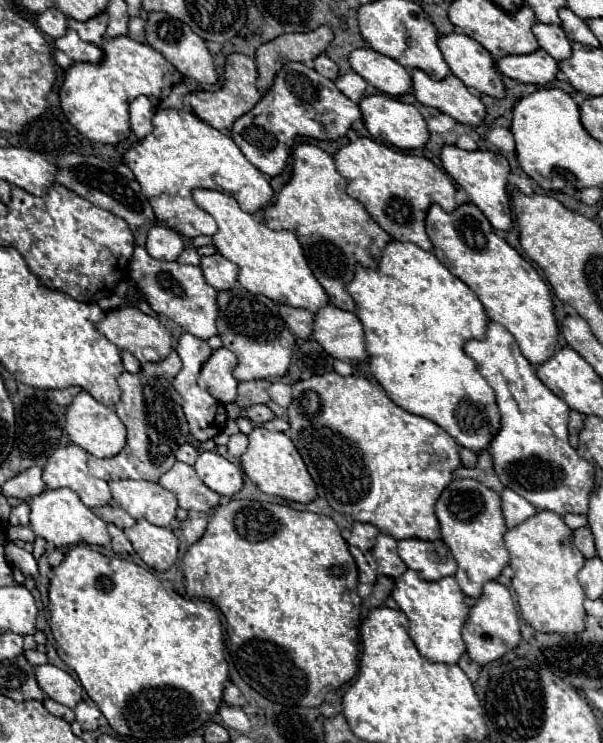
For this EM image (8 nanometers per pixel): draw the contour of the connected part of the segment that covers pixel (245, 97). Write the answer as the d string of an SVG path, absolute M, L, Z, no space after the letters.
M233 53L227 57L225 63L225 83L219 91L199 91L199 93L189 93L187 95L187 105L189 109L203 119L205 123L209 123L215 129L229 129L231 123L241 117L243 113L251 111L253 105L261 99L261 93L255 87L255 79L257 79L257 67L255 67L255 59L241 55L241 53Z

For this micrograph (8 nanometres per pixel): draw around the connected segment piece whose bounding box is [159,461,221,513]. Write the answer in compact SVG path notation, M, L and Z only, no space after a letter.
M179 461L165 475L161 475L159 485L169 489L177 497L179 507L191 513L209 513L221 499L213 489L201 483L193 465Z

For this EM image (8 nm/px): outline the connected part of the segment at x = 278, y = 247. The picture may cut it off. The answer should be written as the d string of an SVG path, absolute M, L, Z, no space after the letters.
M193 189L193 199L197 207L201 207L215 219L219 229L213 235L213 245L217 253L221 253L239 267L237 279L247 291L253 291L255 295L267 295L275 303L287 303L291 307L301 307L311 313L317 313L329 303L329 297L319 281L313 277L293 231L269 229L263 219L262 210L254 214L241 211L239 203L223 191Z

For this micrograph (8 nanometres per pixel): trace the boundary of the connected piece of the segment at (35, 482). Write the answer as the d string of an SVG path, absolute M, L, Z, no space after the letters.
M31 467L29 471L23 471L19 473L17 477L9 479L5 485L3 485L3 495L5 497L17 497L17 499L29 499L29 497L35 497L39 493L45 491L45 481L41 477L41 469L39 467Z

